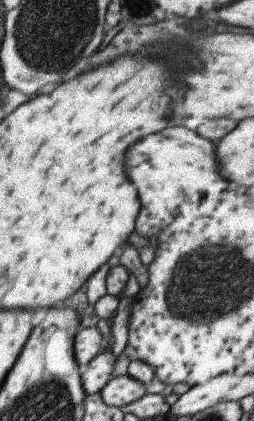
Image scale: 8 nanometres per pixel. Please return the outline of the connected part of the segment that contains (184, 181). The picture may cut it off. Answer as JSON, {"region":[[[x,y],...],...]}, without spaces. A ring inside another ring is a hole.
{"region":[[[171,127],[169,131],[167,129],[163,129],[163,131],[159,131],[159,133],[155,133],[155,135],[147,135],[145,139],[141,139],[139,143],[135,143],[133,147],[131,147],[131,151],[127,151],[127,163],[125,163],[125,171],[127,171],[127,177],[131,179],[131,183],[135,183],[135,187],[137,187],[137,195],[139,195],[139,203],[141,203],[141,209],[139,209],[138,216],[136,217],[134,223],[134,231],[137,235],[141,235],[141,237],[153,237],[155,235],[157,237],[158,233],[163,229],[163,226],[166,226],[175,215],[179,211],[179,203],[183,203],[183,201],[197,201],[197,199],[201,199],[203,195],[211,195],[211,193],[217,193],[221,187],[229,187],[229,183],[225,181],[225,178],[219,173],[220,165],[217,157],[215,157],[215,145],[211,143],[211,141],[207,141],[207,139],[203,139],[203,137],[199,137],[195,131],[189,131],[189,129],[185,129],[185,127]]]}

